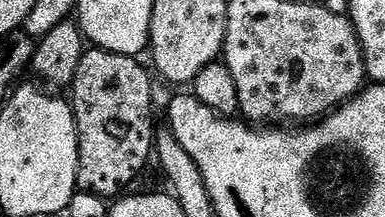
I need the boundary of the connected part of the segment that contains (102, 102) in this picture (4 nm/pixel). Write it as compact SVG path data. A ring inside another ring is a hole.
M91 48L77 64L69 101L79 137L77 186L82 193L96 194L104 200L118 199L146 168L147 161L152 161L157 133L157 125L151 119L152 75L139 61L138 57Z

